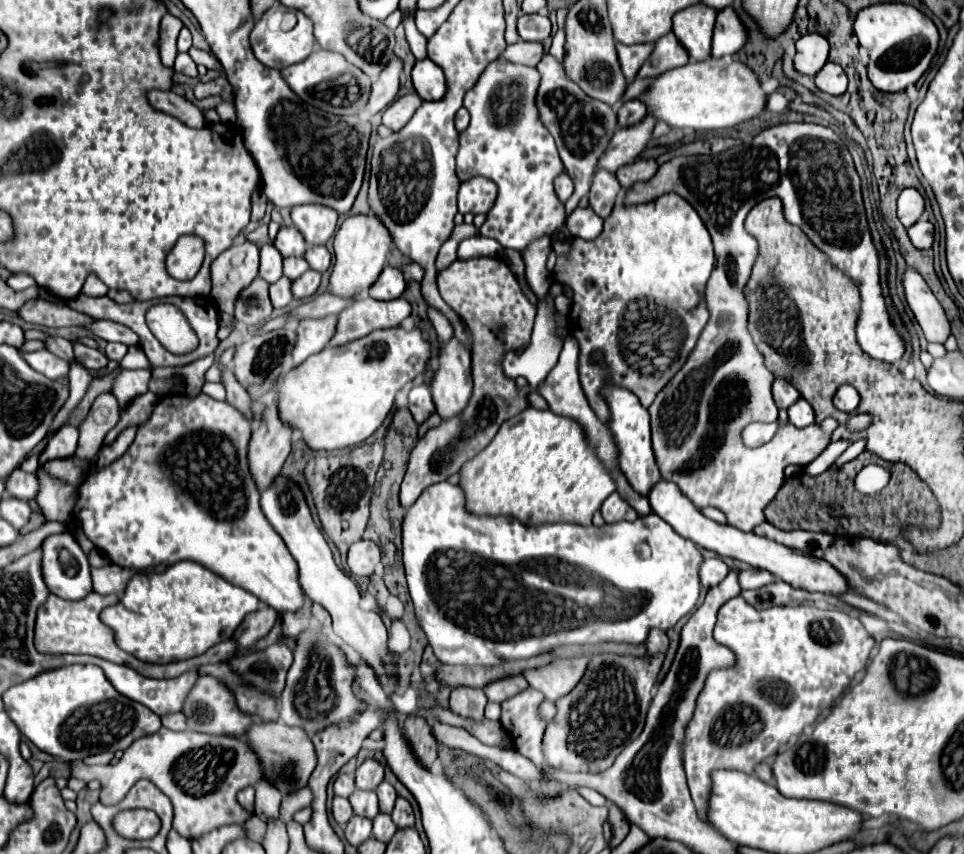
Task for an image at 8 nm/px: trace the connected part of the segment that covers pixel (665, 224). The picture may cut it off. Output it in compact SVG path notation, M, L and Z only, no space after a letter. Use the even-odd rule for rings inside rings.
M666 193L656 201L642 205L624 205L618 201L608 221L604 221L604 231L594 241L574 239L570 257L558 259L554 279L574 291L574 305L568 323L572 337L580 343L580 383L600 421L606 423L610 418L610 411L600 395L604 377L606 381L610 377L610 381L630 389L644 407L650 407L656 393L660 393L660 389L664 389L664 385L668 385L668 381L672 381L680 371L708 323L704 289L715 263L706 225L694 207L676 193ZM596 351L604 351L604 363L608 369L602 369L602 365L594 361Z

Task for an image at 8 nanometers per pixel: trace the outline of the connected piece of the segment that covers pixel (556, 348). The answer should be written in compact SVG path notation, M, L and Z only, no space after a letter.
M538 303L538 313L536 313L536 321L534 321L534 331L532 331L532 341L528 345L528 349L516 353L516 351L508 351L502 357L502 371L504 375L508 375L510 379L518 379L518 377L526 377L531 388L536 390L538 385L546 379L546 373L556 365L562 343L558 337L552 337L554 327L552 327L552 317L554 307L550 303Z

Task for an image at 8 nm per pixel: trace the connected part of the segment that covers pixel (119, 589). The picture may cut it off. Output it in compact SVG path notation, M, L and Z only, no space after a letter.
M104 565L100 569L92 569L92 581L94 581L94 591L100 595L112 595L112 593L124 593L126 583L130 577L138 573L132 569L124 569L118 565Z

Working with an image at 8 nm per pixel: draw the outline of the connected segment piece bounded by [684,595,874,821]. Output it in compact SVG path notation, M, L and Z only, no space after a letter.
M738 595L724 603L718 611L714 639L736 653L736 665L726 671L710 673L706 685L696 701L696 711L686 729L684 741L684 769L688 787L698 813L706 821L706 799L710 793L710 771L738 769L752 773L754 765L778 749L792 737L800 735L806 725L812 725L822 709L828 709L850 685L852 677L866 667L874 639L866 633L862 623L842 611L822 611L808 605L784 605L770 609L754 609Z

